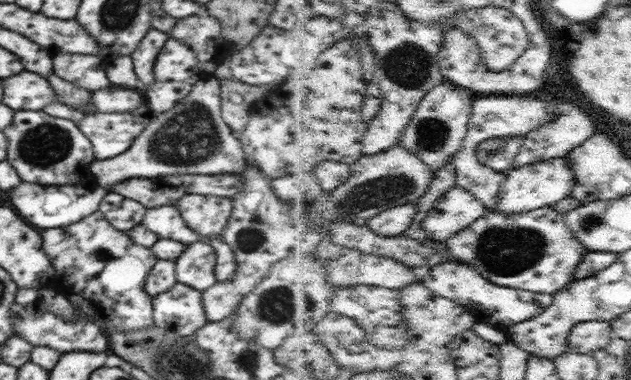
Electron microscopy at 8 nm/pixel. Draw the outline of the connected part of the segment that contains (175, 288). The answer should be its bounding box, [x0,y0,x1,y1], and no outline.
[152,282,207,335]

